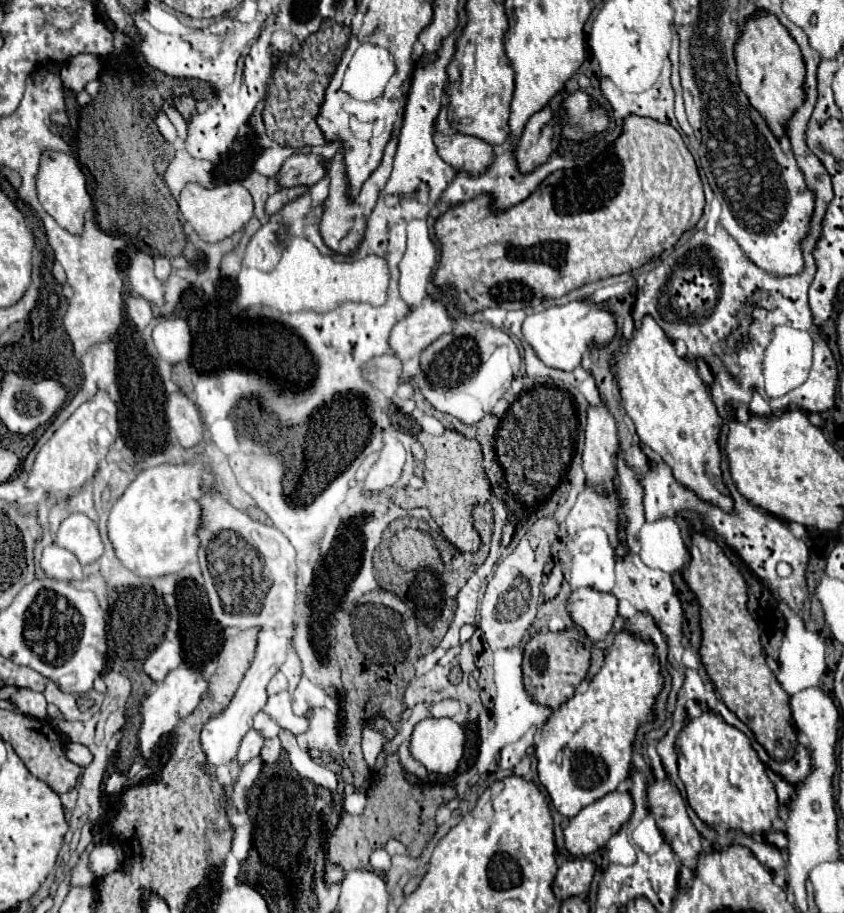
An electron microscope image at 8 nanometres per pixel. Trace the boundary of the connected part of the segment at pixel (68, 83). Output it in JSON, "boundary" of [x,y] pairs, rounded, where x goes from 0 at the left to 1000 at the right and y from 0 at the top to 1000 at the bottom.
{"boundary":[[[105,59],[89,61],[82,68],[77,68],[75,74],[72,74],[75,94],[91,103],[103,94],[103,90],[108,90],[117,83],[117,77],[120,77],[117,64],[105,61]]]}

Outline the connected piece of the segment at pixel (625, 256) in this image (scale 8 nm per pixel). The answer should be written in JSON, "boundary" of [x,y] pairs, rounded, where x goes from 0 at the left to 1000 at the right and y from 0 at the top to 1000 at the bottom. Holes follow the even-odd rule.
{"boundary":[[[748,125],[738,131],[738,147],[722,160],[719,171],[705,175],[700,182],[679,184],[679,186],[662,186],[662,188],[650,191],[627,217],[622,217],[620,221],[615,221],[615,223],[610,223],[601,230],[589,232],[586,226],[584,226],[582,212],[568,212],[565,217],[560,217],[556,221],[549,221],[549,223],[539,226],[537,230],[527,232],[525,237],[520,237],[520,241],[515,243],[515,254],[518,254],[518,261],[523,265],[523,289],[515,298],[515,311],[539,313],[541,322],[537,324],[537,331],[544,333],[544,337],[551,337],[551,342],[565,342],[565,340],[572,340],[577,335],[594,335],[598,340],[639,335],[646,326],[665,326],[667,322],[672,322],[672,320],[677,320],[677,318],[681,318],[691,311],[707,309],[712,304],[722,304],[722,302],[729,302],[729,300],[748,298],[748,296],[755,296],[755,294],[778,285],[788,274],[795,274],[802,267],[802,263],[807,261],[809,254],[819,252],[828,243],[828,239],[833,234],[833,226],[835,226],[833,202],[831,202],[831,195],[826,191],[823,175],[821,175],[819,166],[814,164],[807,147],[795,136],[786,136],[776,129],[759,129],[759,127]],[[565,307],[570,307],[577,315],[570,322],[563,320],[563,315],[560,315],[560,311]]]}

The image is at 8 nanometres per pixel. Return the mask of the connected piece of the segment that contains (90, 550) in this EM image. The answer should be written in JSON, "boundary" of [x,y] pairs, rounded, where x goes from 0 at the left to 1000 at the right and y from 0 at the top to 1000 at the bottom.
{"boundary":[[[94,561],[79,565],[72,572],[65,596],[84,602],[96,618],[105,618],[122,607],[122,594],[115,574],[105,565]]]}

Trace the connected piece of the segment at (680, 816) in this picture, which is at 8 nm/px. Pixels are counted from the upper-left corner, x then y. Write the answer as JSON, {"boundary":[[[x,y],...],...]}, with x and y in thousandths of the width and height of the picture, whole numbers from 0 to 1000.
{"boundary":[[[776,854],[776,857],[769,859],[769,863],[767,863],[767,872],[769,872],[771,892],[774,892],[781,909],[786,911],[790,924],[793,924],[793,927],[797,929],[797,933],[805,938],[805,942],[807,942],[809,949],[814,949],[816,953],[823,953],[826,942],[828,942],[828,938],[833,935],[833,927],[831,927],[831,916],[828,916],[828,911],[823,909],[821,900],[819,900],[816,894],[814,894],[814,885],[812,885],[812,878],[809,878],[805,865],[802,865],[793,854],[788,854],[788,857]]]}

